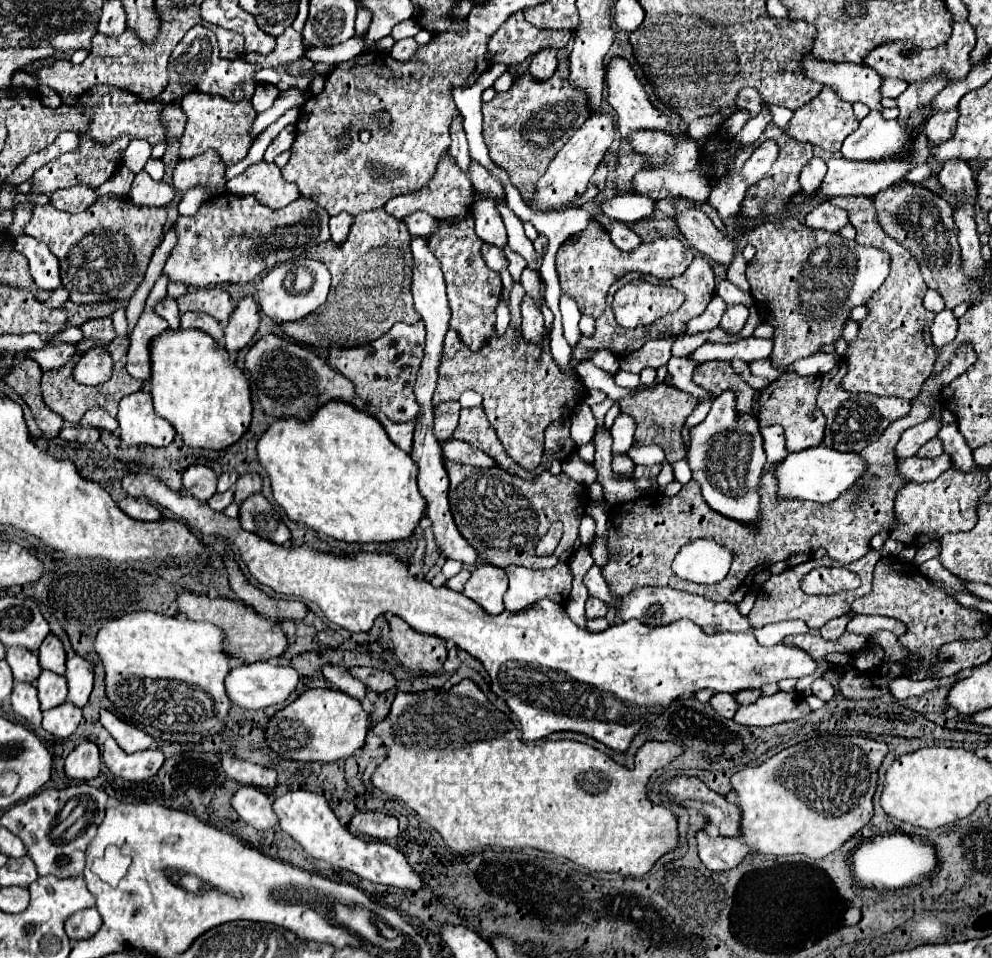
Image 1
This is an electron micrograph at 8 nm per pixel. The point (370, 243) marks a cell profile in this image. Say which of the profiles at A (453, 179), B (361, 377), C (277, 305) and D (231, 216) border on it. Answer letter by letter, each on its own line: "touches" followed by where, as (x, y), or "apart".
A: touches (392, 214)
B: touches (376, 338)
C: touches (326, 296)
D: touches (317, 245)

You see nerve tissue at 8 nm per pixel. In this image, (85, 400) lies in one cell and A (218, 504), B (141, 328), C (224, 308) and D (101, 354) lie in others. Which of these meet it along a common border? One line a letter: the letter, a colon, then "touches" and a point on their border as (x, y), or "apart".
A: apart
B: touches (125, 366)
C: apart
D: touches (99, 383)

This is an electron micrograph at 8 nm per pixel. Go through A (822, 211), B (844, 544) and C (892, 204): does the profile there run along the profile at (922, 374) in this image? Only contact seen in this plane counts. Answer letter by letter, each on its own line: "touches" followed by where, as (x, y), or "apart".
A: touches (841, 208)
B: touches (921, 386)
C: touches (899, 243)

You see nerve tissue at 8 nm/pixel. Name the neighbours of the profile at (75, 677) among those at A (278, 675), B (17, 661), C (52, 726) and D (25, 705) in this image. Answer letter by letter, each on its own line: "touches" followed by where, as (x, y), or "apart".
A: apart
B: apart
C: touches (74, 704)
D: apart

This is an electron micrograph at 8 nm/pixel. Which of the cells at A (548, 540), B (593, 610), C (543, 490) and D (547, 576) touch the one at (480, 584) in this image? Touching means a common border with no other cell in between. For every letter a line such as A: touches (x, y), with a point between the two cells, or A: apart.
A: apart
B: apart
C: touches (494, 564)
D: touches (507, 588)

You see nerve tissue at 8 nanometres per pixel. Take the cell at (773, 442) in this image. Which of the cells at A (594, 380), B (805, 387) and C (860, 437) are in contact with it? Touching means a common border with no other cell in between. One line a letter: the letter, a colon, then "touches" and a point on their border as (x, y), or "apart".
A: apart
B: touches (782, 431)
C: apart

